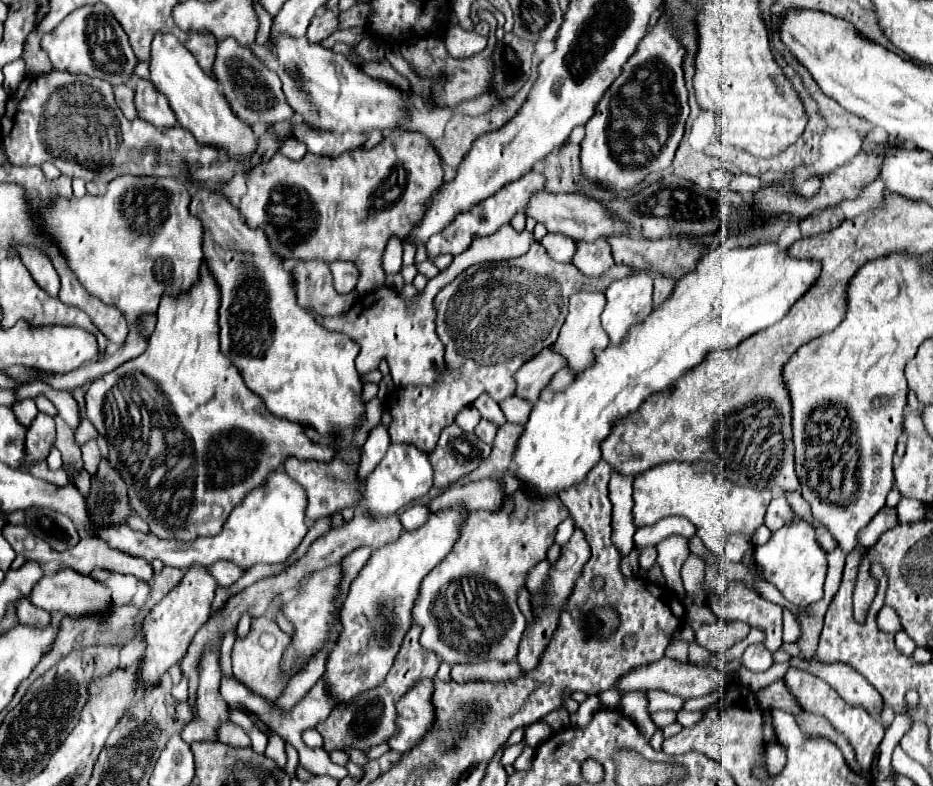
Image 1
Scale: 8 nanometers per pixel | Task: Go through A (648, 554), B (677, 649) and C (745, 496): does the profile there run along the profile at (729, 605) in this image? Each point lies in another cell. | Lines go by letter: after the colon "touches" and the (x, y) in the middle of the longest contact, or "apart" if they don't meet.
A: apart
B: apart
C: touches (716, 595)

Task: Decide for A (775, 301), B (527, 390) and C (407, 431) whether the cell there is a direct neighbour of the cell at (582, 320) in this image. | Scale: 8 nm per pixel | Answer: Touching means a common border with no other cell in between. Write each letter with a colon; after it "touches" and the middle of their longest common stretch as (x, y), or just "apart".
A: touches (593, 358)
B: touches (559, 354)
C: touches (568, 308)

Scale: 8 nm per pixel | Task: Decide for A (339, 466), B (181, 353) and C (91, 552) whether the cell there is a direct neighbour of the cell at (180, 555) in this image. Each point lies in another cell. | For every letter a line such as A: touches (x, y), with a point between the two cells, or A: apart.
A: touches (301, 488)
B: touches (184, 540)
C: touches (121, 550)

